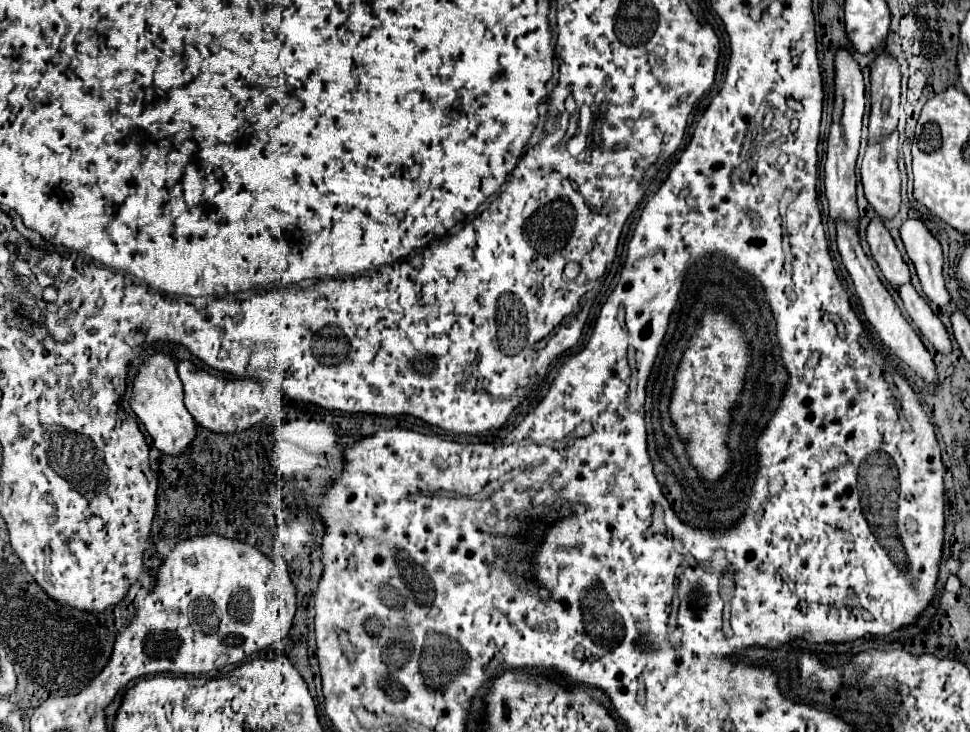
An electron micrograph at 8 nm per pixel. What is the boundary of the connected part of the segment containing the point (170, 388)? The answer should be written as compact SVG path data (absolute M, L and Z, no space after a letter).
M154 353L138 367L138 373L132 381L130 407L140 419L140 423L146 427L146 431L150 433L154 447L172 455L184 451L190 445L190 439L194 439L194 431L196 431L196 423L192 415L186 411L182 397L184 397L182 381L176 373L174 361L168 355Z

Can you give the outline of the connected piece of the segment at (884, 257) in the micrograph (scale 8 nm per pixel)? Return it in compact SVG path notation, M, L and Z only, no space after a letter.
M878 217L872 219L872 223L868 225L866 239L872 249L872 257L878 263L886 281L894 289L910 283L910 269L908 269L906 261L902 259L892 235L888 233L888 229L884 227L884 223Z

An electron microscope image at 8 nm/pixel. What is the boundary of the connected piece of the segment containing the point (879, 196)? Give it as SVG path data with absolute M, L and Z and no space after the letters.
M898 133L882 143L868 145L862 161L862 185L870 207L882 219L894 219L900 211Z

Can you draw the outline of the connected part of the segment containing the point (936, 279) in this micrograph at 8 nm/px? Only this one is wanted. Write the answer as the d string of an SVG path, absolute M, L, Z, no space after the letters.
M910 219L900 227L900 235L906 247L910 261L916 267L916 273L922 283L922 291L926 293L928 301L936 303L938 307L950 305L952 297L946 289L944 275L942 275L942 247L932 237L932 233L924 227L922 221Z

